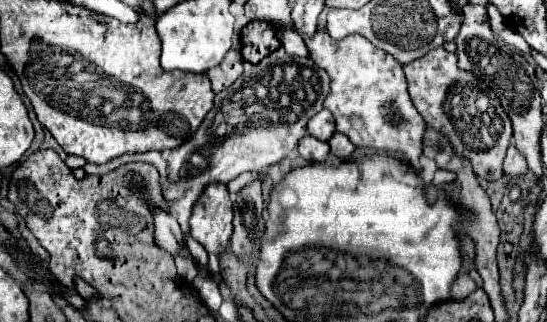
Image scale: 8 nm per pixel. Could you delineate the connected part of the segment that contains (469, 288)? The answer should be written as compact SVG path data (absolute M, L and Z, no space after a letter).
M461 273L461 277L453 283L451 295L453 295L453 299L465 299L465 297L469 297L475 289L477 289L477 285L475 285L475 281L469 277L469 273Z

